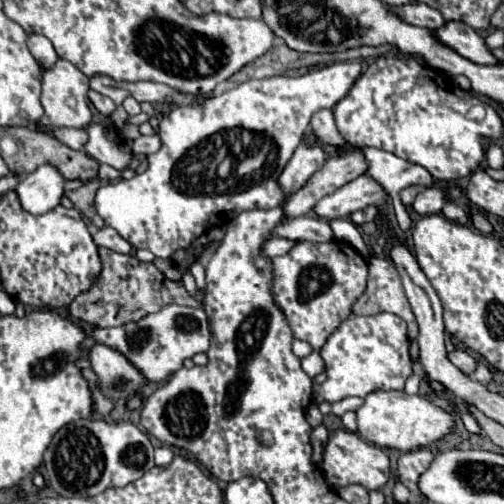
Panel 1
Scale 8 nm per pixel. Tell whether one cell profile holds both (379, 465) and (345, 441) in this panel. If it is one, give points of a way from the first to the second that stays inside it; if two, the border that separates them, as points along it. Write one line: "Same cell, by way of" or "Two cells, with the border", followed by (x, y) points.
Same cell, by way of (363, 449)

